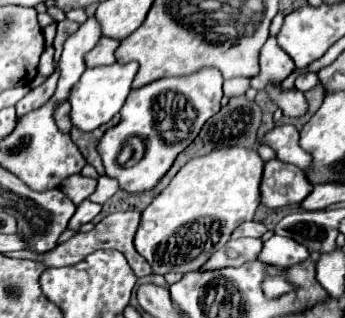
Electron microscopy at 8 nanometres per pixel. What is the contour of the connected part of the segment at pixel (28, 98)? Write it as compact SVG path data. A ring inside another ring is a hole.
M56 66L54 74L52 74L52 76L48 76L44 84L40 84L40 86L38 86L38 88L34 88L34 90L30 90L30 92L28 92L28 94L26 94L26 96L16 104L16 112L18 112L18 116L28 114L28 112L32 112L32 110L40 108L42 104L46 104L46 102L54 96L54 92L56 92L58 78L60 78L60 68Z

